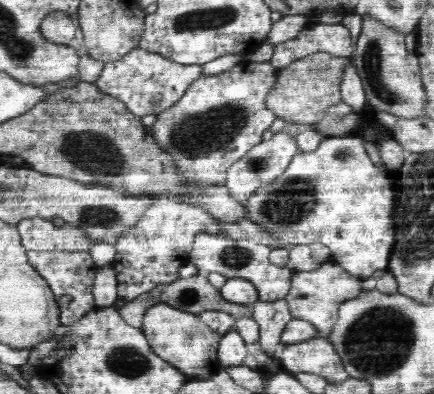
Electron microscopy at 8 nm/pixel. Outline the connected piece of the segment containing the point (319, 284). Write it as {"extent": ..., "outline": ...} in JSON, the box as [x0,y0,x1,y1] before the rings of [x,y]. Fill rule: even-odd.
{"extent":[285,262,362,336],"outline":[[[335,262],[324,263],[310,272],[294,272],[290,292],[285,296],[292,318],[312,323],[319,336],[328,336],[338,320],[339,306],[344,301],[356,298],[362,291],[361,277],[354,276]]]}

